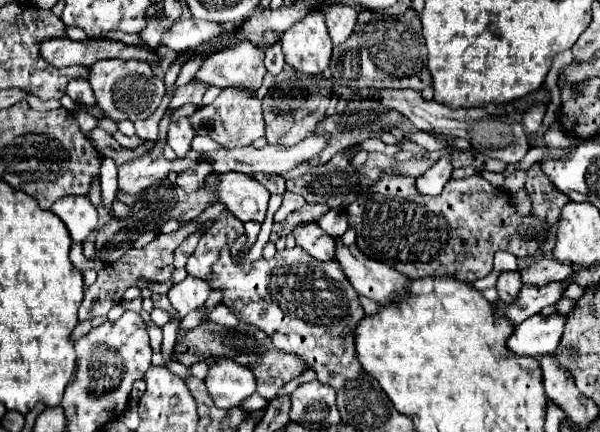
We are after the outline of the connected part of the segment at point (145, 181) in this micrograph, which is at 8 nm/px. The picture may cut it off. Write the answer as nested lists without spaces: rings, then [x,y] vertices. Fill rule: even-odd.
[[[190,149],[184,159],[176,159],[176,161],[166,161],[164,157],[152,159],[150,155],[128,161],[128,163],[118,167],[120,169],[118,191],[122,191],[122,193],[140,193],[148,185],[152,185],[154,181],[164,179],[168,175],[168,171],[180,173],[180,171],[192,167],[198,159],[200,159],[200,153]]]

